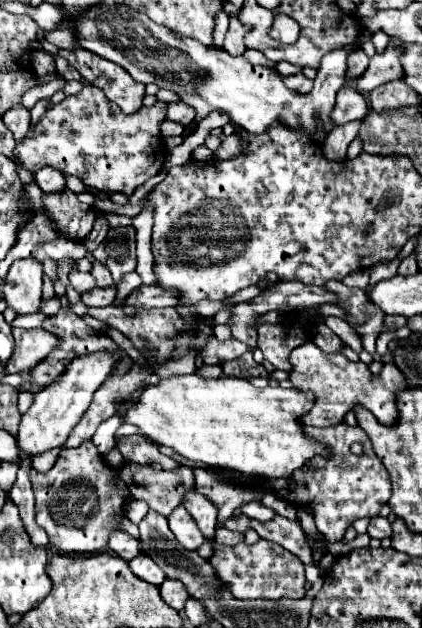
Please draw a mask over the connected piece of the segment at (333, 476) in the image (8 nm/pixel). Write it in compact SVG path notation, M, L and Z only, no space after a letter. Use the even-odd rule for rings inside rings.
M339 423L335 427L305 427L305 431L329 445L333 449L331 459L313 459L311 469L299 471L291 483L291 497L295 505L299 507L309 507L315 513L315 523L321 535L329 541L341 541L345 535L345 529L359 517L375 517L381 509L381 505L387 503L391 497L391 481L387 475L387 469L383 463L377 459L377 455L371 449L371 441L367 439L367 433L357 425L351 427L347 423ZM351 443L361 443L363 453L353 455L349 451Z

